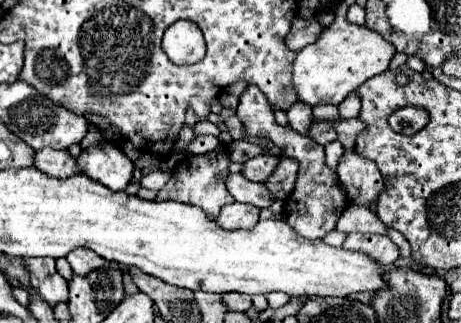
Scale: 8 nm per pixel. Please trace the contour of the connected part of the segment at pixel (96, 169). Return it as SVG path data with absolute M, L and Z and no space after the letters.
M110 143L82 151L76 163L80 167L80 173L112 191L126 189L134 169L132 161L116 145Z

